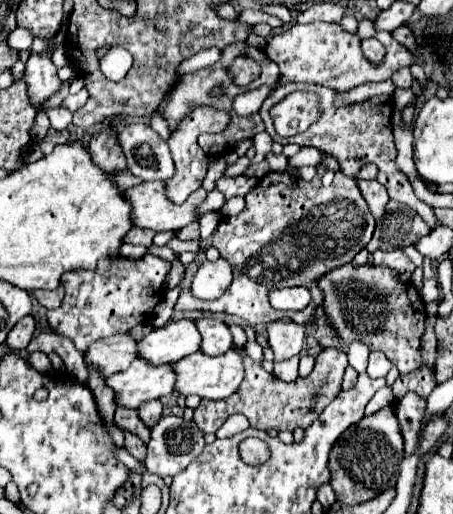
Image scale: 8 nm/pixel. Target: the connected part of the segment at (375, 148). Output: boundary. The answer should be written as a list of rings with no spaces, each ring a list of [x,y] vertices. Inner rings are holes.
[[[306,84],[304,89],[314,90],[319,95],[319,109],[323,113],[305,133],[297,135],[297,143],[303,147],[317,147],[319,151],[323,151],[327,155],[337,157],[341,170],[348,177],[355,178],[357,171],[363,165],[375,163],[379,169],[377,179],[381,181],[381,185],[385,185],[389,197],[393,201],[409,205],[411,209],[415,209],[423,217],[423,221],[429,227],[435,227],[437,219],[433,215],[433,209],[427,203],[423,203],[421,199],[417,199],[407,175],[401,173],[395,165],[397,147],[393,143],[393,133],[391,133],[391,111],[393,111],[391,97],[383,95],[379,99],[369,99],[369,101],[351,105],[351,107],[336,108],[334,102],[339,92],[315,84]]]

